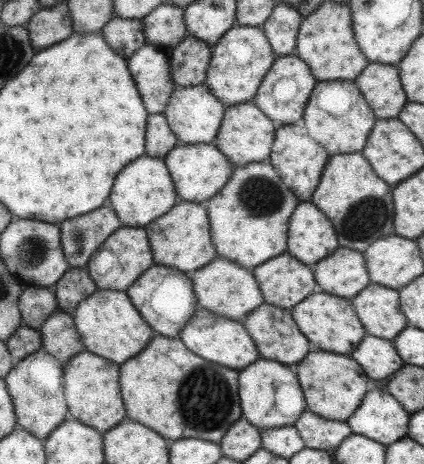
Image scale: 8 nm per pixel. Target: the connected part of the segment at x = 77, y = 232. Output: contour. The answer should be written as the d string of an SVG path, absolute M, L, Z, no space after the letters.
M106 203L85 215L57 224L60 246L69 268L85 269L89 258L122 223Z

